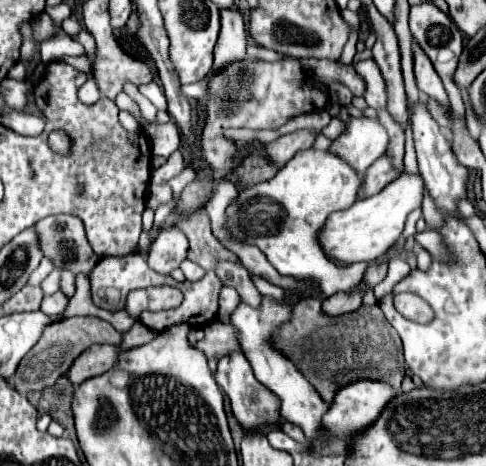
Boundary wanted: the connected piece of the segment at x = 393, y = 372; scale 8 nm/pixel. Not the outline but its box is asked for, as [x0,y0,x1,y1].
[272,296,406,402]

